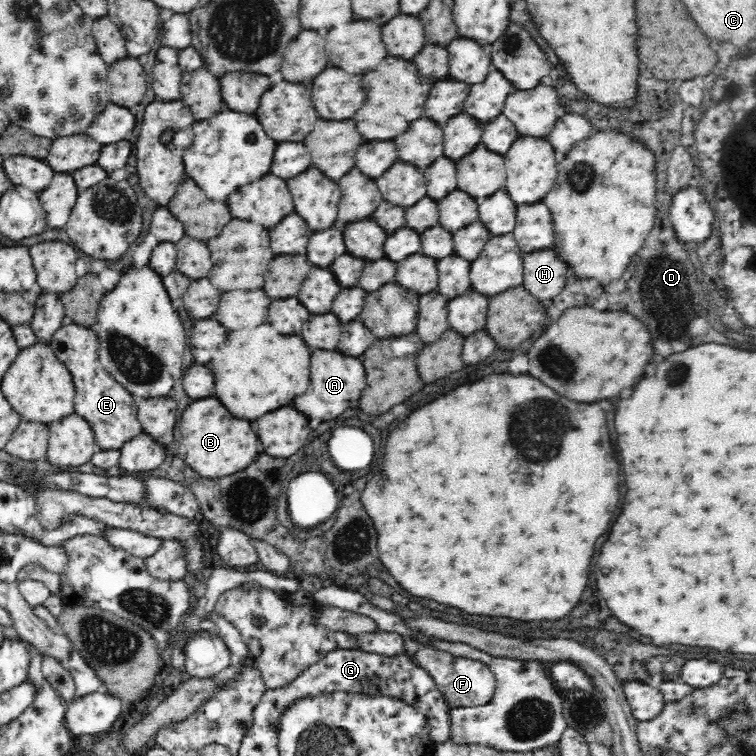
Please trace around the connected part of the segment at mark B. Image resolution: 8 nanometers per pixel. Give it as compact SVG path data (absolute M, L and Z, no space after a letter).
M204 398L192 402L182 412L178 428L182 434L178 456L204 478L216 479L230 476L236 473L236 470L246 468L258 454L256 448L258 438L256 434L250 434L252 424L248 420L234 418L216 398Z

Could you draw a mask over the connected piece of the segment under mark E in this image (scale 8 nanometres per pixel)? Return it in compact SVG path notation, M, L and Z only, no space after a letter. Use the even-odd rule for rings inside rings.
M72 323L55 332L51 349L72 375L76 386L74 410L84 416L92 426L93 438L100 450L121 450L126 442L138 437L143 431L137 418L138 400L115 381L99 361L97 335L89 327Z

